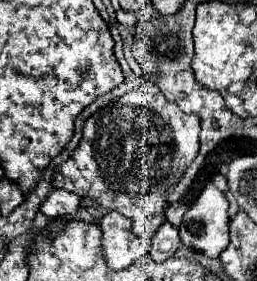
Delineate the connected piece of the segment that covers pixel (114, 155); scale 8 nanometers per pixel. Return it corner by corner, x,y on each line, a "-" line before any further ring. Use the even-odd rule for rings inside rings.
144,82
86,120
78,148
54,174
54,186
98,200
130,218
140,238
150,238
164,222
168,194
198,154
198,136
198,116
184,114
164,100
156,84

